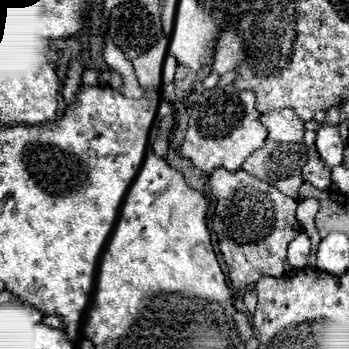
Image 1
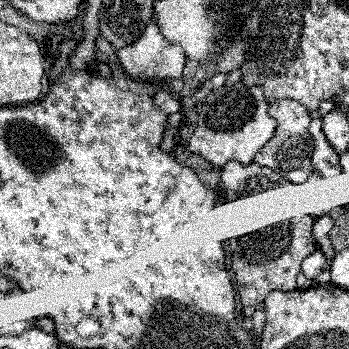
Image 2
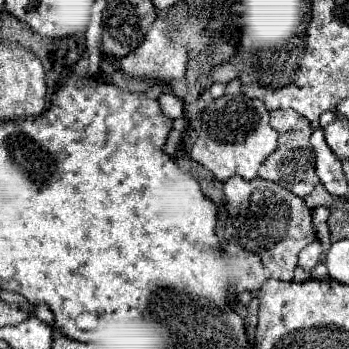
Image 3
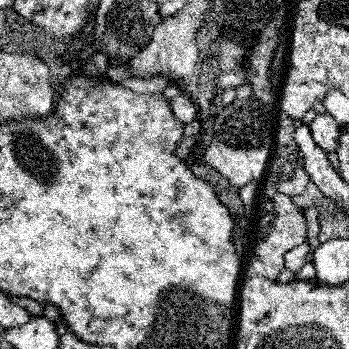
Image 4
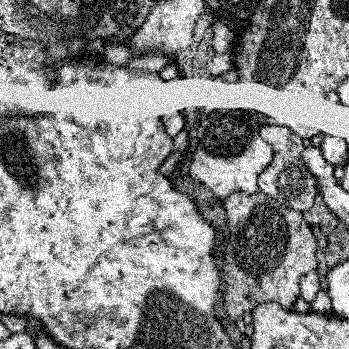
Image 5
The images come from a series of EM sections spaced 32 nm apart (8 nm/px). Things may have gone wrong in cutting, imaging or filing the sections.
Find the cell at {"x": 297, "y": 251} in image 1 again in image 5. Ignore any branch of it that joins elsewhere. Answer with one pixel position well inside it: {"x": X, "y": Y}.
{"x": 310, "y": 287}

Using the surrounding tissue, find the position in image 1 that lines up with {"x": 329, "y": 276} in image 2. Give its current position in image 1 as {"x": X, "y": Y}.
{"x": 314, "y": 264}

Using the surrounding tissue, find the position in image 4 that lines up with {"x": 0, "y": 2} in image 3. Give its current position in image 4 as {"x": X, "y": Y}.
{"x": 7, "y": 4}

